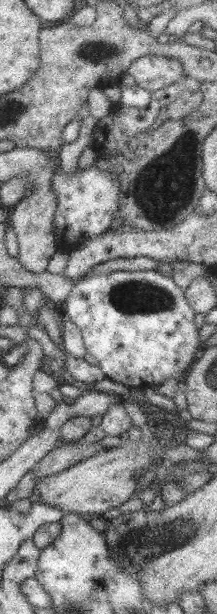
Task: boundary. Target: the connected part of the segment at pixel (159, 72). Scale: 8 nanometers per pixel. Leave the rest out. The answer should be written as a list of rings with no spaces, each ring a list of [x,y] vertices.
[[[155,54],[137,58],[126,72],[126,77],[132,78],[135,84],[150,93],[170,86],[185,75],[179,60]]]

